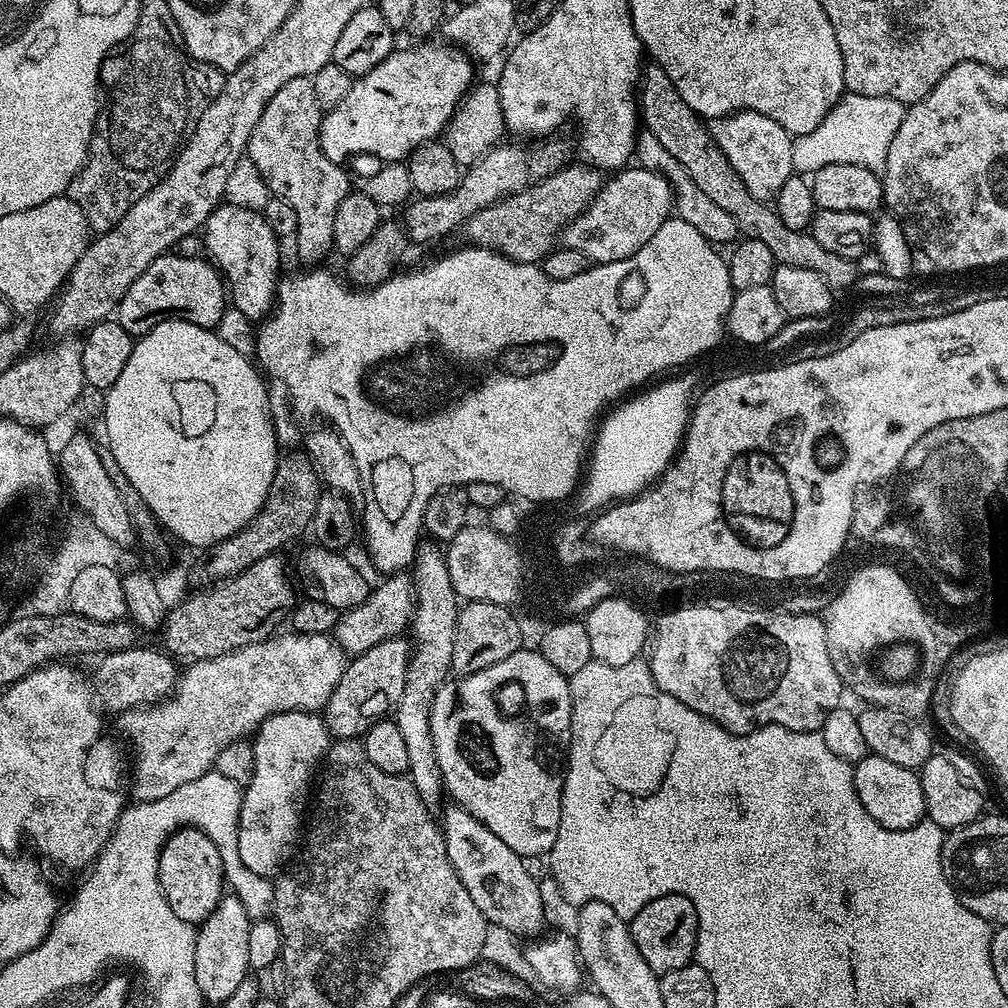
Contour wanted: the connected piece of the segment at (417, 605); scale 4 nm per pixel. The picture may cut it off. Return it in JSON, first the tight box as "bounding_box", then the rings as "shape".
{"bounding_box":[394,543,461,810],"shape":[[[421,543],[416,549],[416,558],[410,565],[414,607],[410,625],[408,681],[406,686],[402,686],[402,698],[394,713],[398,731],[406,742],[406,755],[410,758],[406,775],[429,810],[436,810],[436,807],[439,809],[440,796],[445,795],[444,779],[438,758],[434,754],[434,734],[430,734],[430,710],[434,694],[452,672],[454,630],[461,610],[454,586],[450,586],[450,570],[446,570],[444,553],[445,549],[439,543]]]}

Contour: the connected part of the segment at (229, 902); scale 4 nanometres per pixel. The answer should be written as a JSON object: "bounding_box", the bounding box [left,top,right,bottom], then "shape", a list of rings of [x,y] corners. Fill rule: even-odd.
{"bounding_box":[194,894,252,1006],"shape":[[[225,894],[210,914],[210,918],[206,918],[203,924],[196,928],[194,978],[198,978],[198,990],[202,990],[209,1005],[220,1006],[224,1000],[230,998],[243,980],[250,976],[248,963],[252,922],[239,895]]]}

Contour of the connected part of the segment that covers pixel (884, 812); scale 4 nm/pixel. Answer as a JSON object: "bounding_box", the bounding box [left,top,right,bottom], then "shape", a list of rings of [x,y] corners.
{"bounding_box":[852,754,925,830],"shape":[[[869,754],[853,767],[852,777],[858,802],[862,802],[866,814],[870,814],[874,822],[886,826],[886,830],[915,828],[925,819],[922,782],[913,769],[897,766],[887,758],[878,758]]]}

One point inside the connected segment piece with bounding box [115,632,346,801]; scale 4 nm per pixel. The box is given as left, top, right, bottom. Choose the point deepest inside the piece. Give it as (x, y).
(221, 700)

